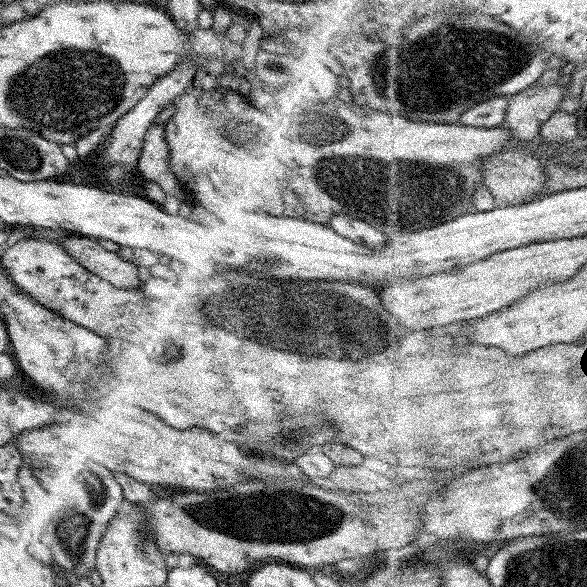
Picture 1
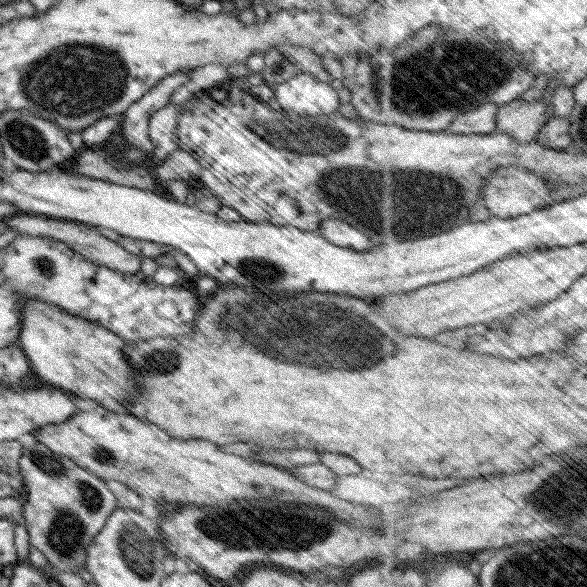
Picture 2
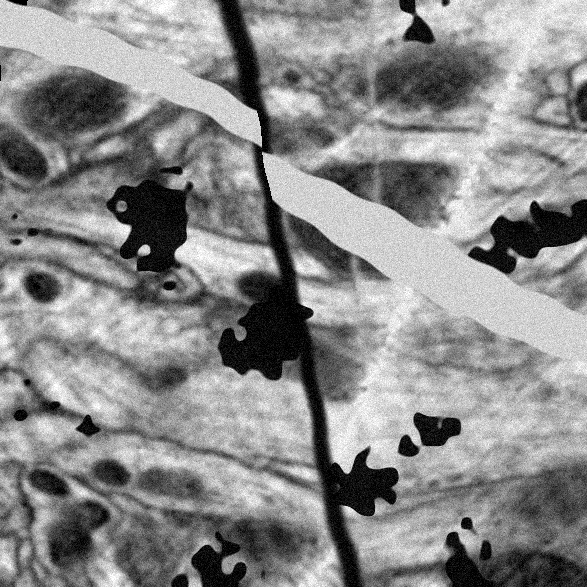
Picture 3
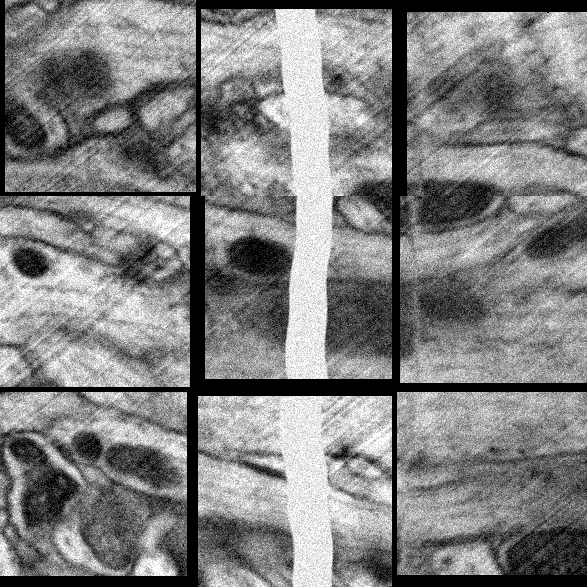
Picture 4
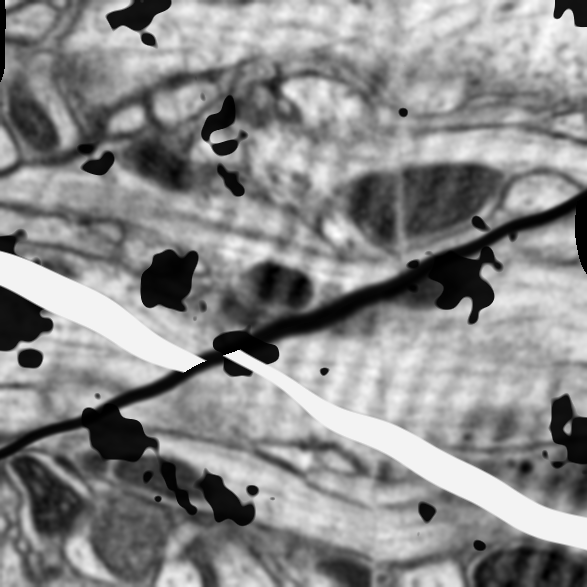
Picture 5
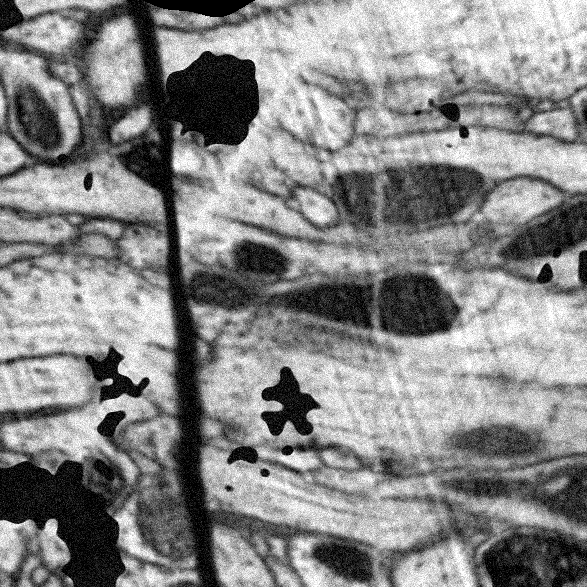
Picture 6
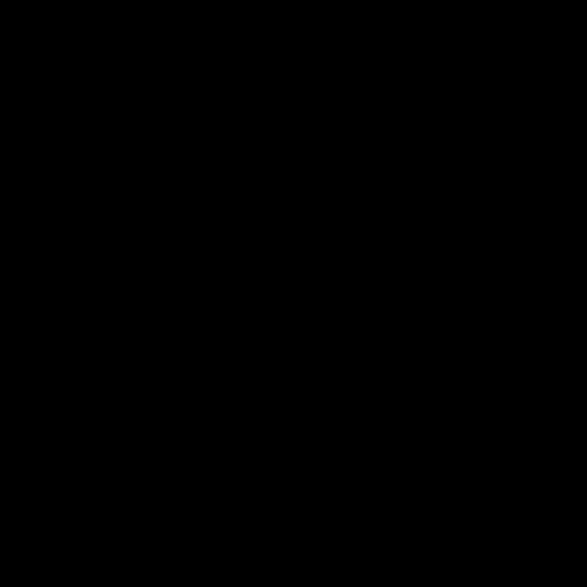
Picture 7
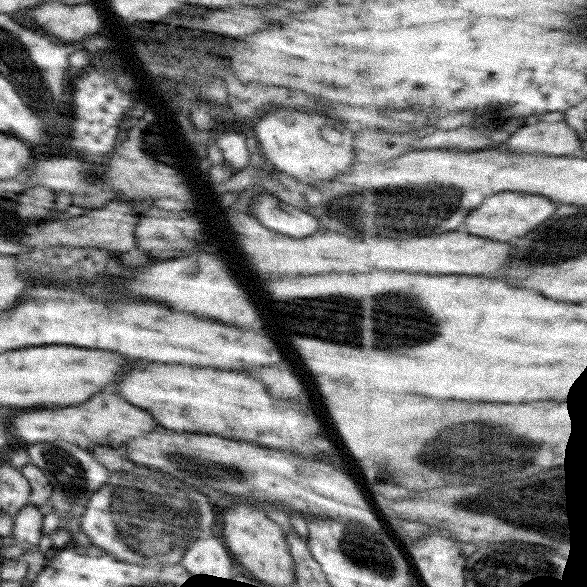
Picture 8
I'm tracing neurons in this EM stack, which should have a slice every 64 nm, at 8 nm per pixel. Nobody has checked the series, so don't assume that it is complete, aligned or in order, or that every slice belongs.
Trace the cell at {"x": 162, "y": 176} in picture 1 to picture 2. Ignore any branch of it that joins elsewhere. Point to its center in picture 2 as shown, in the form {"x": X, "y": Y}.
{"x": 164, "y": 124}

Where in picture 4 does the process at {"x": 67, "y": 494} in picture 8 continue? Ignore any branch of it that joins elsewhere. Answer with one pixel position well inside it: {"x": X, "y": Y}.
{"x": 45, "y": 488}

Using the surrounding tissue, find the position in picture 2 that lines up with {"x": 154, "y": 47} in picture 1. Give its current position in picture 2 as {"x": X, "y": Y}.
{"x": 159, "y": 37}

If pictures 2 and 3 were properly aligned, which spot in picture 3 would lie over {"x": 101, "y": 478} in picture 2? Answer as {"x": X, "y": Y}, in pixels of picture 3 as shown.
{"x": 107, "y": 494}

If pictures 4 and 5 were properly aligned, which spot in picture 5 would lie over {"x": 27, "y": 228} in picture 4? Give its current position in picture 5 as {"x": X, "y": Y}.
{"x": 56, "y": 236}

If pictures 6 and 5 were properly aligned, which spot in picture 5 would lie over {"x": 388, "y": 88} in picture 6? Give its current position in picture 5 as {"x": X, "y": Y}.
{"x": 409, "y": 87}

